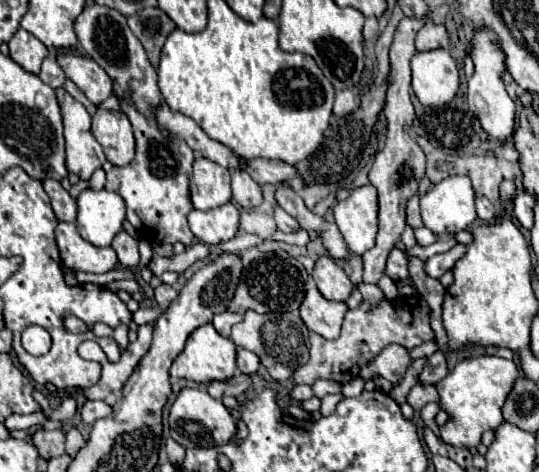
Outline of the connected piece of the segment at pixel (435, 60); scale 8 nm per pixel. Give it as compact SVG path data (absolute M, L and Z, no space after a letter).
M445 49L415 53L411 59L411 73L413 93L423 105L447 105L459 89L457 65Z

